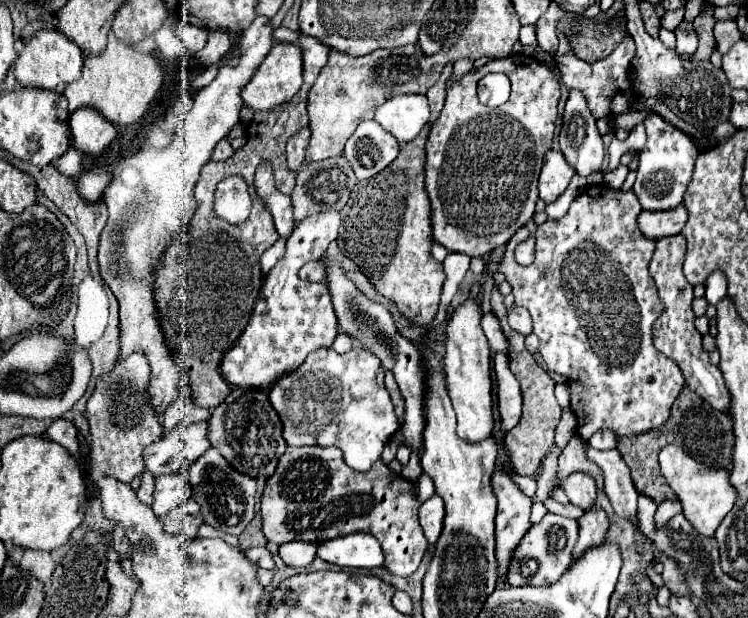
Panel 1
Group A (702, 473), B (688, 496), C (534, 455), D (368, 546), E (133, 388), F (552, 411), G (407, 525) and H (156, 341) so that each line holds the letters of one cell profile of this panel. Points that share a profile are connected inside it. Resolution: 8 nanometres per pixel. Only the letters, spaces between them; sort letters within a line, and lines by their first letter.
A B
C F
D
E
G
H

